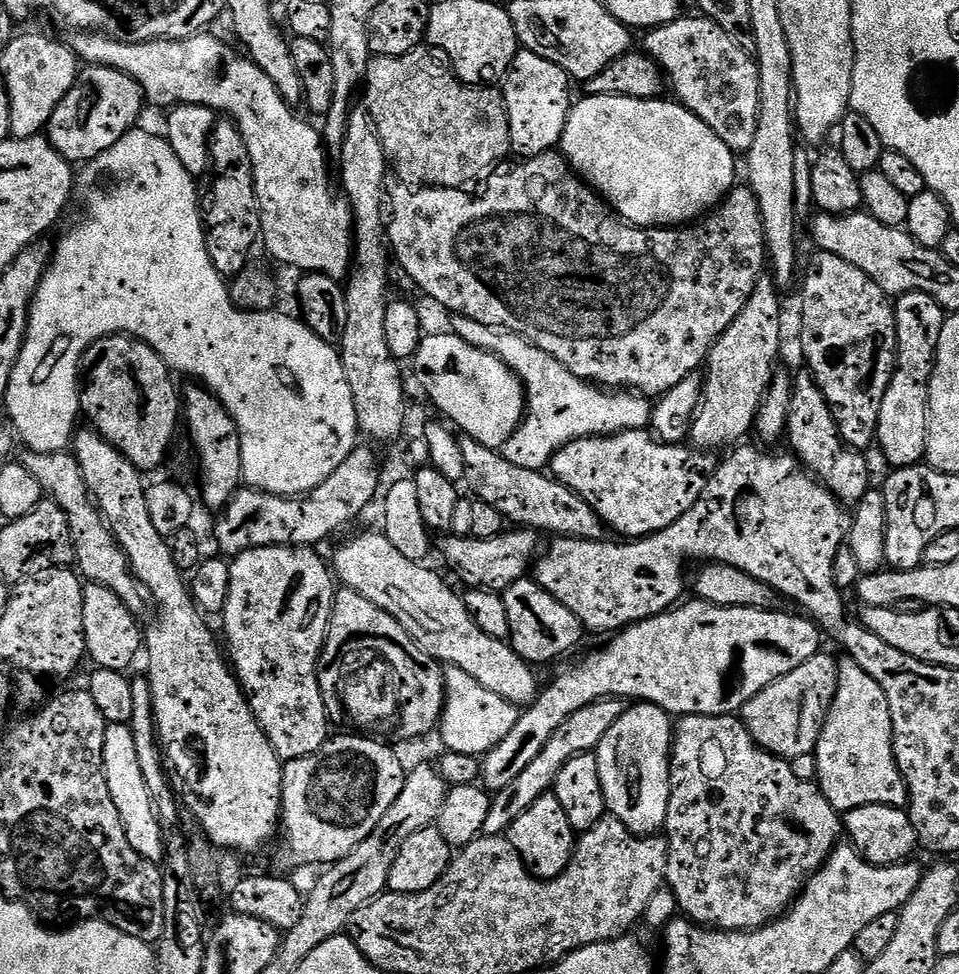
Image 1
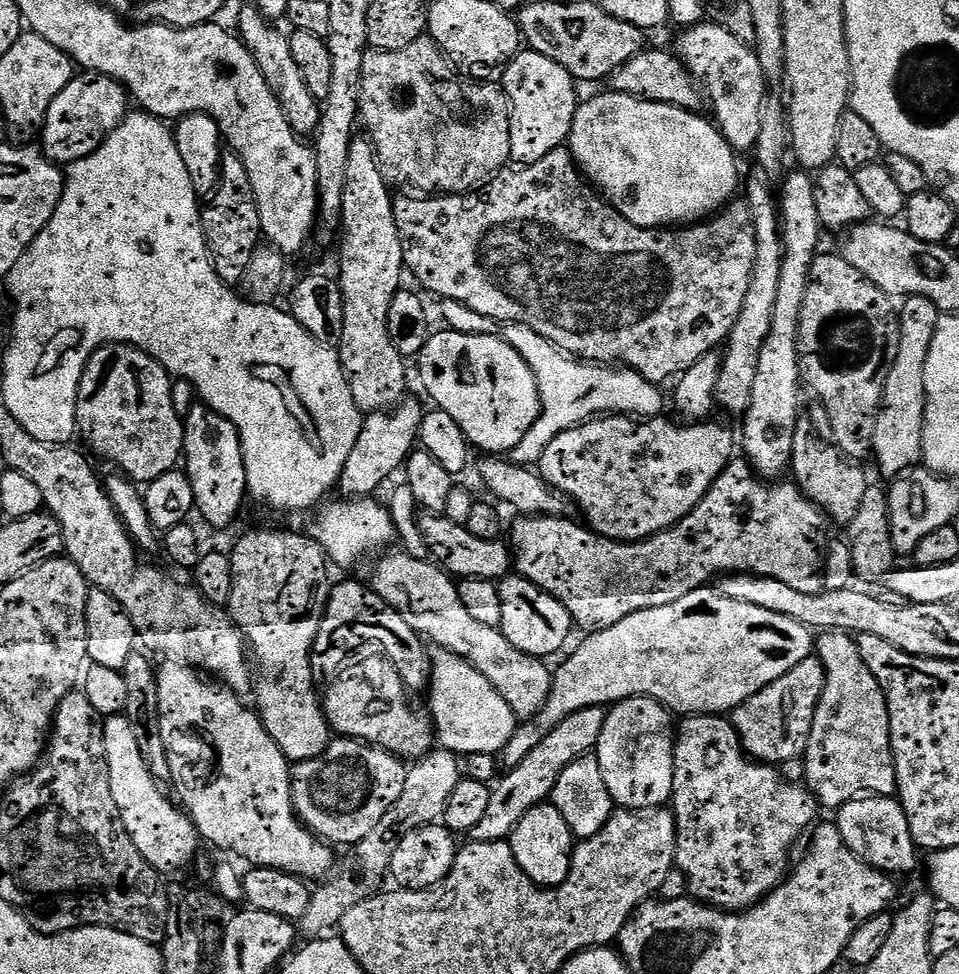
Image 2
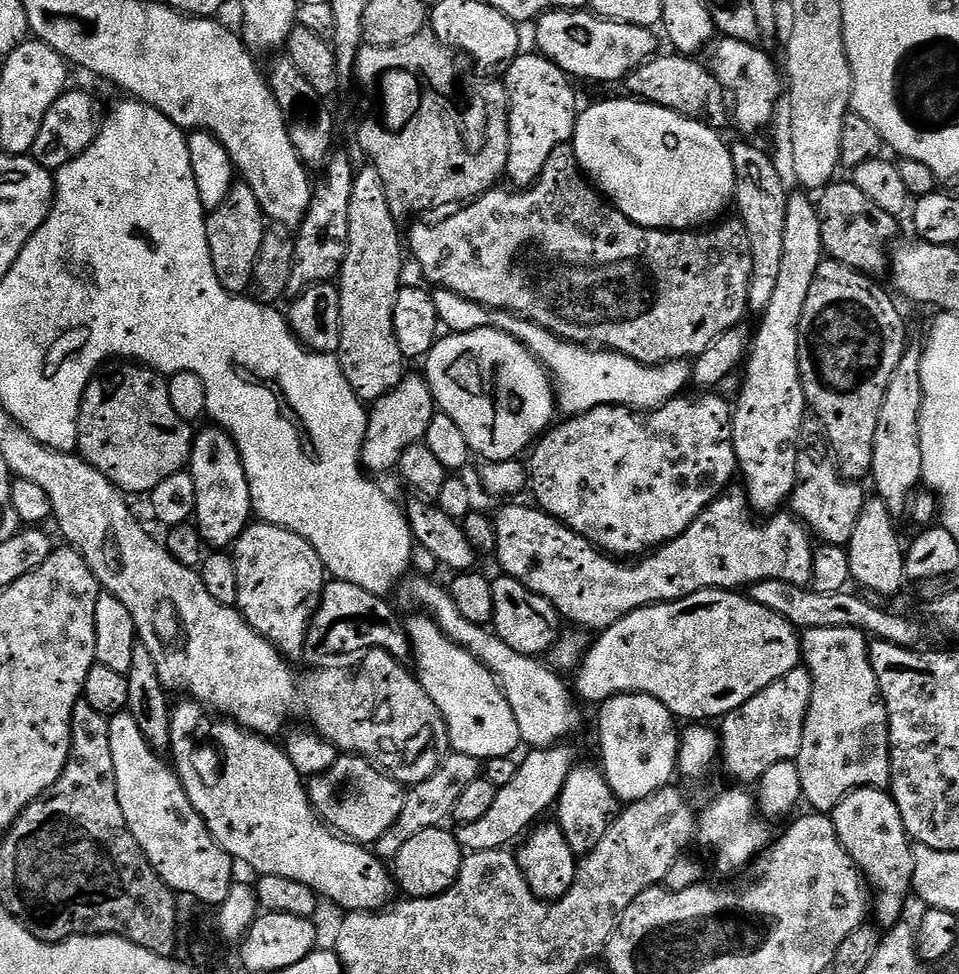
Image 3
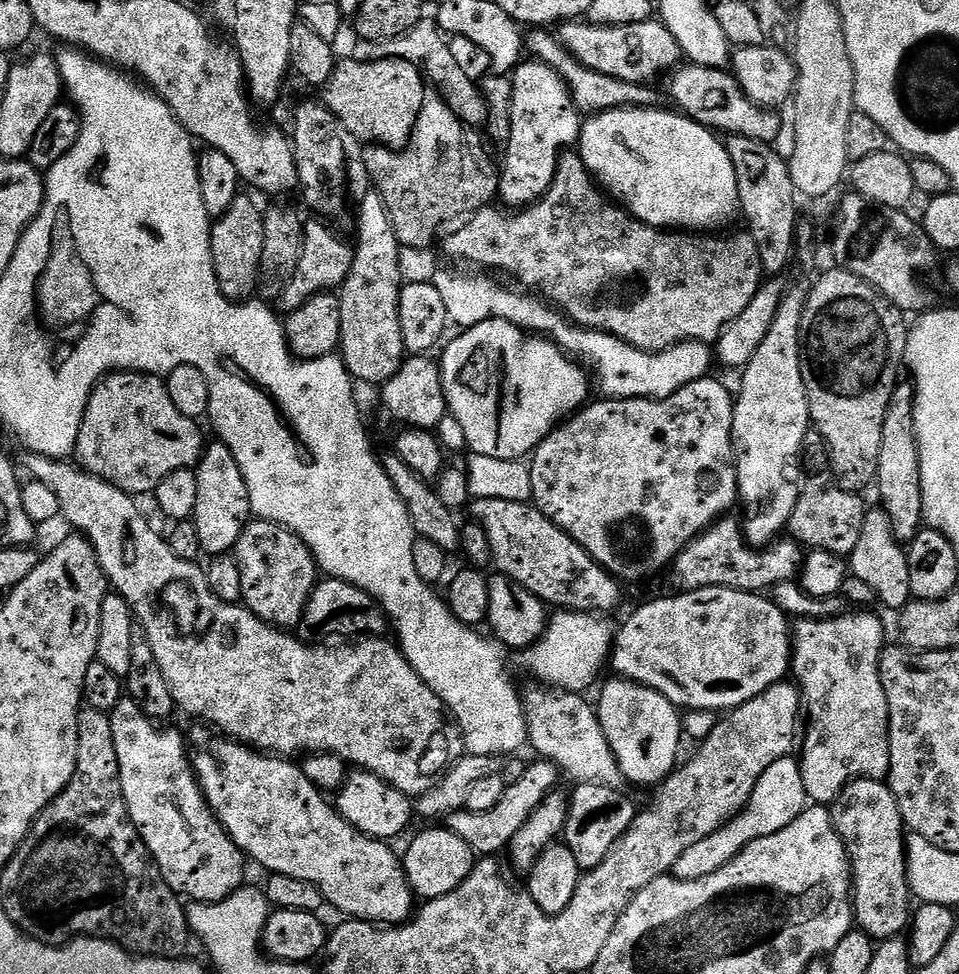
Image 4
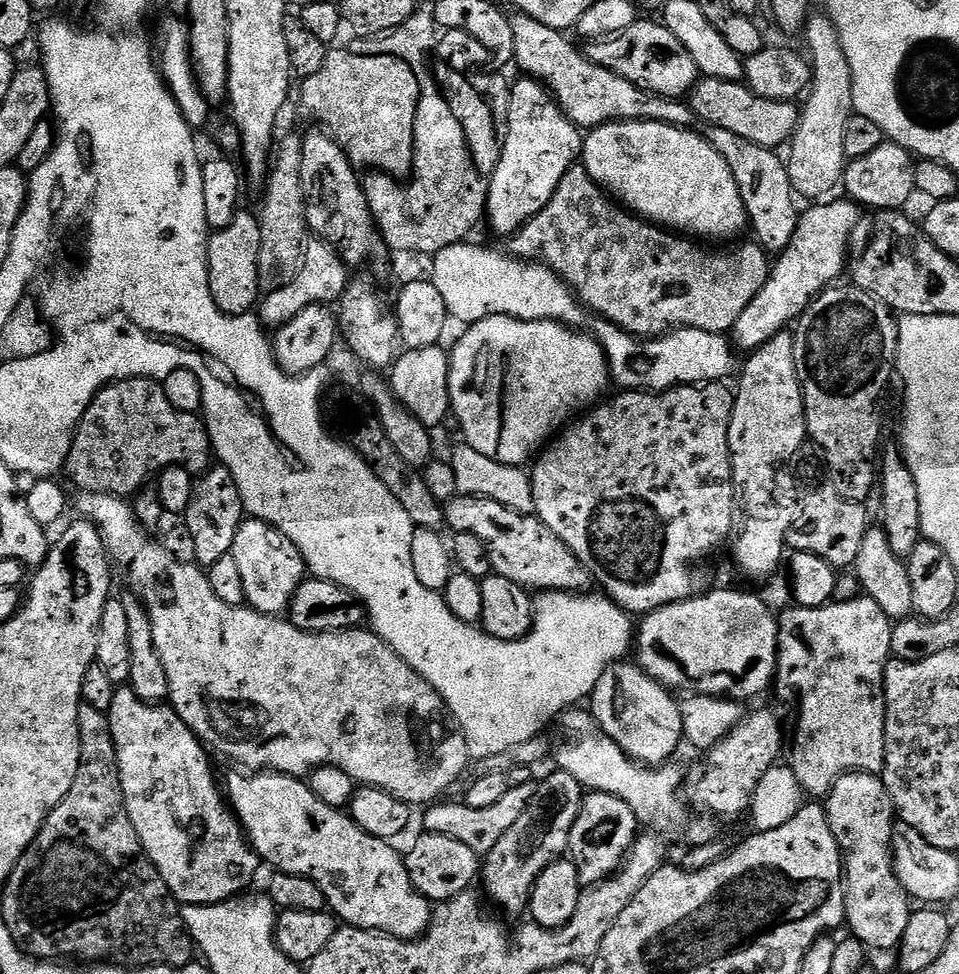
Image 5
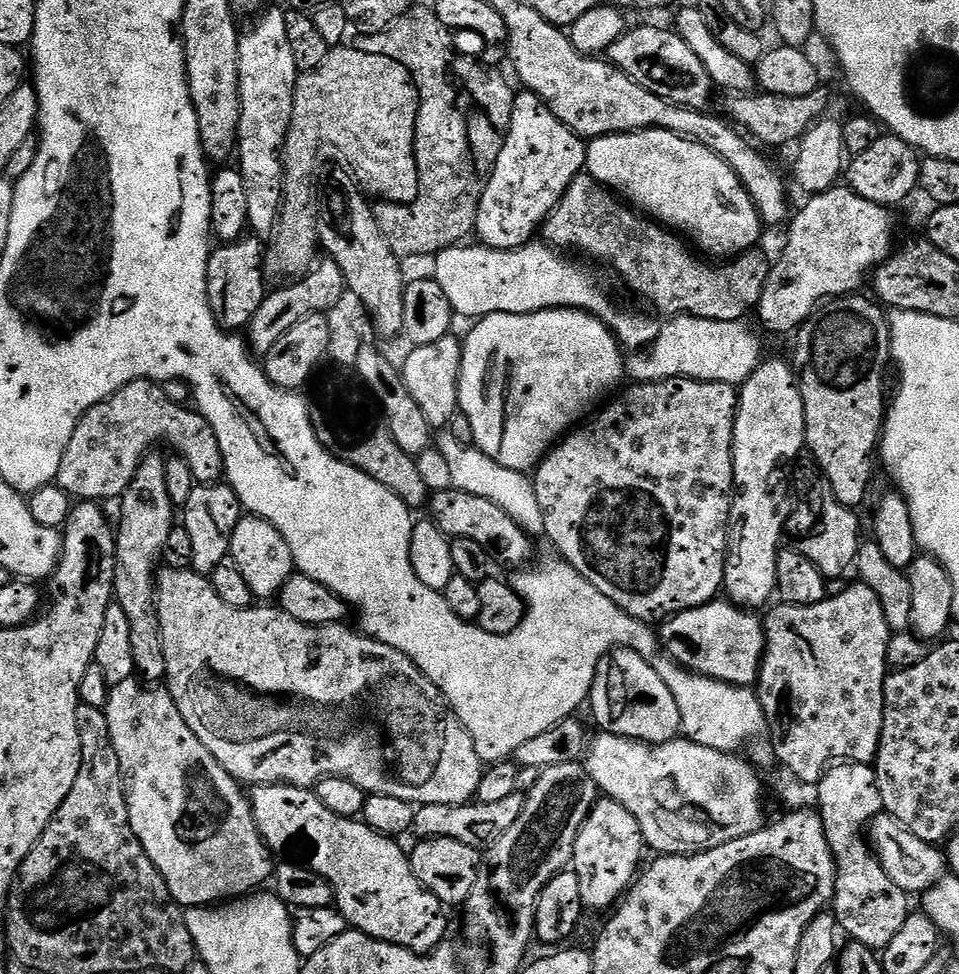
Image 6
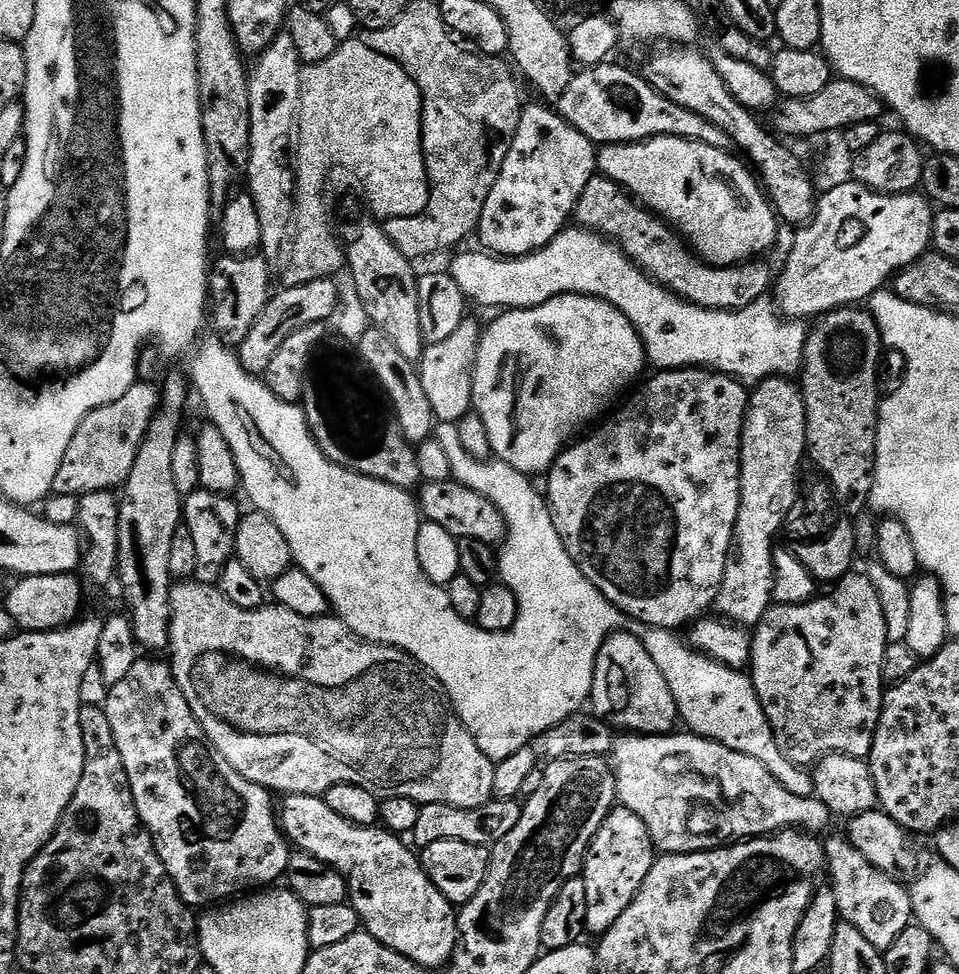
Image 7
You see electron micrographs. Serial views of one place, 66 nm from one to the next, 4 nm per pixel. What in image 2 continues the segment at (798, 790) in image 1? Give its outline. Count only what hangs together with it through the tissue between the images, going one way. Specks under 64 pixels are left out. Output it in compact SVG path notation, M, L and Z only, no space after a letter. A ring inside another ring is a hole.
M705 714L703 716L690 716L681 719L674 732L676 749L674 750L674 786L672 787L672 798L670 811L676 818L676 863L675 867L683 874L688 883L689 893L702 904L708 904L712 908L721 908L723 912L745 912L770 895L774 889L784 881L790 871L790 860L788 864L788 851L800 840L800 835L817 823L816 808L818 801L807 787L791 780L785 780L781 769L771 764L762 764L752 759L740 745L740 735L731 719L724 714Z

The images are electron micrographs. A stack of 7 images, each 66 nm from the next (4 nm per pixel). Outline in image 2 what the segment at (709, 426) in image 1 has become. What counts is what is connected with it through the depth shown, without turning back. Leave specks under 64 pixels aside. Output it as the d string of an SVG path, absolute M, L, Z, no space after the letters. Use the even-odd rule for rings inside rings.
M759 170L748 180L746 199L754 218L756 230L756 257L754 274L750 278L750 290L746 290L746 302L742 302L742 314L734 322L732 332L728 335L724 361L718 378L716 403L728 412L742 414L750 406L750 396L754 390L754 378L758 375L758 362L766 338L774 322L774 306L778 299L778 278L782 275L782 258L784 257L784 233L782 231L781 209L777 201L772 201L772 192L768 189L769 173Z

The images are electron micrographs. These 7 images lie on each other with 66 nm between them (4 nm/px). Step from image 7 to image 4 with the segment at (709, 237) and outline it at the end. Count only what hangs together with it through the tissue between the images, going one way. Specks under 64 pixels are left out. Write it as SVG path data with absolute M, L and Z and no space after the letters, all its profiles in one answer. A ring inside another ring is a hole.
M659 107L654 108L615 108L609 112L597 112L589 115L583 121L580 138L578 141L578 151L582 162L588 167L592 174L593 180L597 185L617 205L623 206L627 211L631 212L636 219L643 224L648 224L651 228L661 230L695 230L697 233L704 234L709 230L720 230L723 224L728 224L732 219L737 219L738 209L740 207L740 199L738 198L738 178L734 174L734 162L730 162L730 154L726 147L725 141L721 139L717 133L711 128L704 128L698 122L688 119L683 114L672 112L660 112Z

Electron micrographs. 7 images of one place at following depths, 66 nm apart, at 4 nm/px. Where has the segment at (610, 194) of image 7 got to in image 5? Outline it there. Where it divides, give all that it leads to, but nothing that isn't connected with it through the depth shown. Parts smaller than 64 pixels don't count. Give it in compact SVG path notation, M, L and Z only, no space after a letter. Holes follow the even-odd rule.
M573 166L562 178L562 182L551 202L530 223L525 224L515 236L511 237L510 244L512 244L512 248L510 247L510 252L511 255L521 260L543 261L548 267L555 270L558 275L563 276L569 288L576 293L581 305L587 306L589 309L592 307L598 315L605 316L612 323L609 325L615 326L619 331L626 332L628 335L637 338L659 338L678 328L697 328L698 330L721 334L731 333L732 328L738 322L738 318L742 318L742 310L746 310L746 306L750 306L750 302L754 302L758 290L762 290L762 286L768 281L770 271L769 253L765 252L759 243L751 243L742 245L740 252L734 253L733 256L728 252L707 252L706 249L699 248L696 245L699 243L695 239L673 234L671 231L657 226L633 214L631 211L625 210L605 189L589 178L588 172L584 167Z

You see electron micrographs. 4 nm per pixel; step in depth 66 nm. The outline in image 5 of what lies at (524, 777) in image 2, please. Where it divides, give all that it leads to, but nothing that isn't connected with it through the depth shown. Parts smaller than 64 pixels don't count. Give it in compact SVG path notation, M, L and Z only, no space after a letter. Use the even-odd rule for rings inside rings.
M535 783L509 787L506 794L502 794L500 801L494 802L494 806L482 806L481 808L475 808L463 802L457 802L457 804L433 803L423 809L423 831L454 838L454 842L463 842L477 854L487 854L490 850L494 850L494 846L498 846L498 842L505 836L506 830L510 830L510 826L514 826L514 822L518 822L518 818L522 818L522 814L526 814L533 798L536 797L536 789Z

